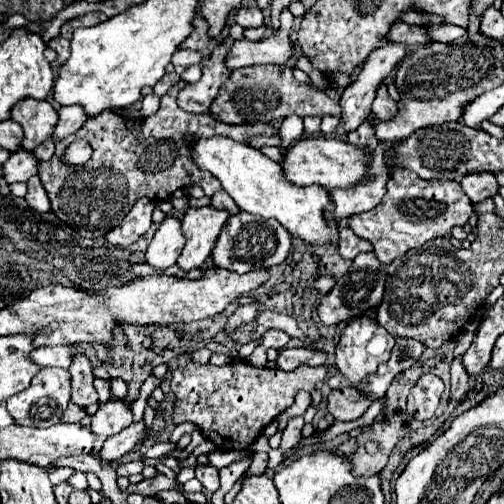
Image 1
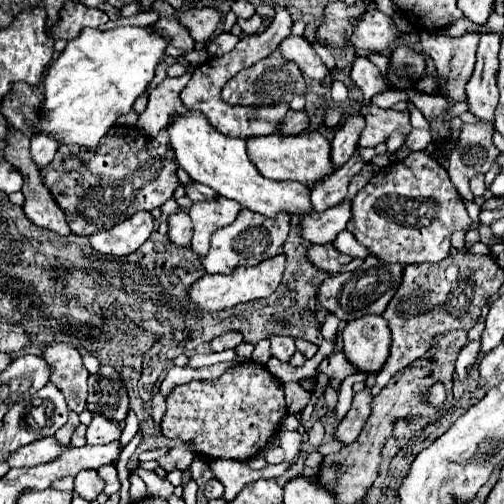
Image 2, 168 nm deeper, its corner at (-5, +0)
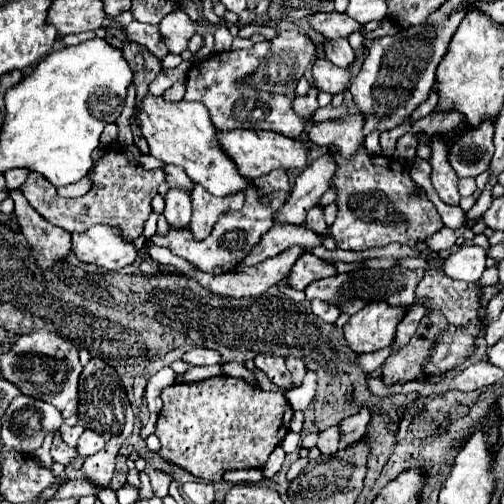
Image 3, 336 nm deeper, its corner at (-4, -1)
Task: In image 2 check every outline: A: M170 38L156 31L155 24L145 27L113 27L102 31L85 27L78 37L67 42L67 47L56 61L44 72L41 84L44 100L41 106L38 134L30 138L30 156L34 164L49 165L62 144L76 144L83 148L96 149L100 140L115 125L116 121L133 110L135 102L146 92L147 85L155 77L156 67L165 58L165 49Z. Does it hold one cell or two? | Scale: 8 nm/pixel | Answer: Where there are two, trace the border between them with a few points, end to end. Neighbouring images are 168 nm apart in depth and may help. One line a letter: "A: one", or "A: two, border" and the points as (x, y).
A: two, border (38, 133), (49, 133), (60, 145)

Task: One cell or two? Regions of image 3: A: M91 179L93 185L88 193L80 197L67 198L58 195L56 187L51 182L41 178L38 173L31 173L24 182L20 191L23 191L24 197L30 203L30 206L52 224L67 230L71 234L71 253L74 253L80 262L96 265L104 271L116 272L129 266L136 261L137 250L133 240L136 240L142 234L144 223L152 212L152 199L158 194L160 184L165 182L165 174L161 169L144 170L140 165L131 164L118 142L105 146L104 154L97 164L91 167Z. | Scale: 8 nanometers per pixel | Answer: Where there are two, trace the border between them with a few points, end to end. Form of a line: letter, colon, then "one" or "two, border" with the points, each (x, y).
A: two, border (71, 234), (86, 230), (94, 224), (104, 224), (114, 226), (125, 239), (131, 241)

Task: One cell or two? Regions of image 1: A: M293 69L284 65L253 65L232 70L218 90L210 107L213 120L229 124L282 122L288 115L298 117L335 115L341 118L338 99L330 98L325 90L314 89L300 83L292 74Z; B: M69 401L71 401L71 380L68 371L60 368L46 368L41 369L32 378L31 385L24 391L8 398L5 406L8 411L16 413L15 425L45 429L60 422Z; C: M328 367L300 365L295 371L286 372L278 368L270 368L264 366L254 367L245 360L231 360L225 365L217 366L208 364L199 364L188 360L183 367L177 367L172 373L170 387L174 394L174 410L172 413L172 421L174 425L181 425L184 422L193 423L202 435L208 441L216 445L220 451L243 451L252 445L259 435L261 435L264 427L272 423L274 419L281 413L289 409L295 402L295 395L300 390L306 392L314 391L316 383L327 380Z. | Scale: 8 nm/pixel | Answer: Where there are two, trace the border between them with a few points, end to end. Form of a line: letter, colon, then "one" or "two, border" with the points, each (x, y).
A: one
B: one
C: one

